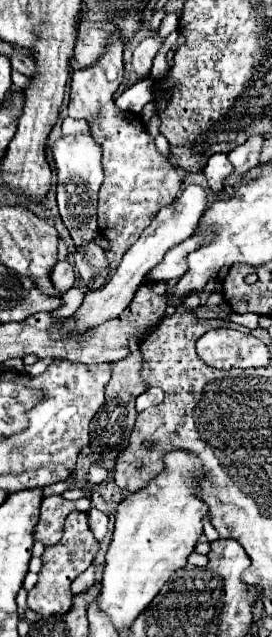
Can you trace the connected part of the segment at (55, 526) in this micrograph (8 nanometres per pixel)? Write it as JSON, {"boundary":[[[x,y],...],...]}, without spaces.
{"boundary":[[[61,495],[45,497],[41,503],[41,517],[33,533],[35,541],[41,541],[45,547],[57,545],[63,535],[63,523],[67,515],[73,511],[89,511],[89,509],[91,509],[91,499],[87,497],[77,501],[67,501]]]}

